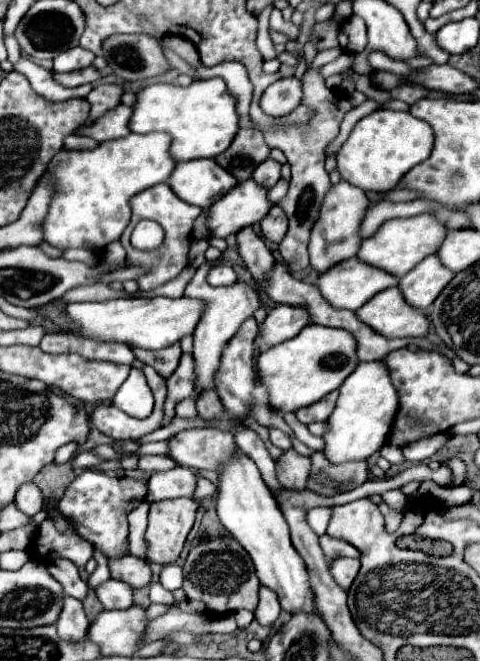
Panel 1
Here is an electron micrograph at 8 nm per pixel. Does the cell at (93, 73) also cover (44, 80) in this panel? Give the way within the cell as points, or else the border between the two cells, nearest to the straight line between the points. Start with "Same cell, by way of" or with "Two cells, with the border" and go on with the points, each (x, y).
Two cells, with the border (55, 72), (54, 77), (57, 81), (57, 84), (64, 87), (74, 88), (79, 87), (80, 85), (93, 84)

